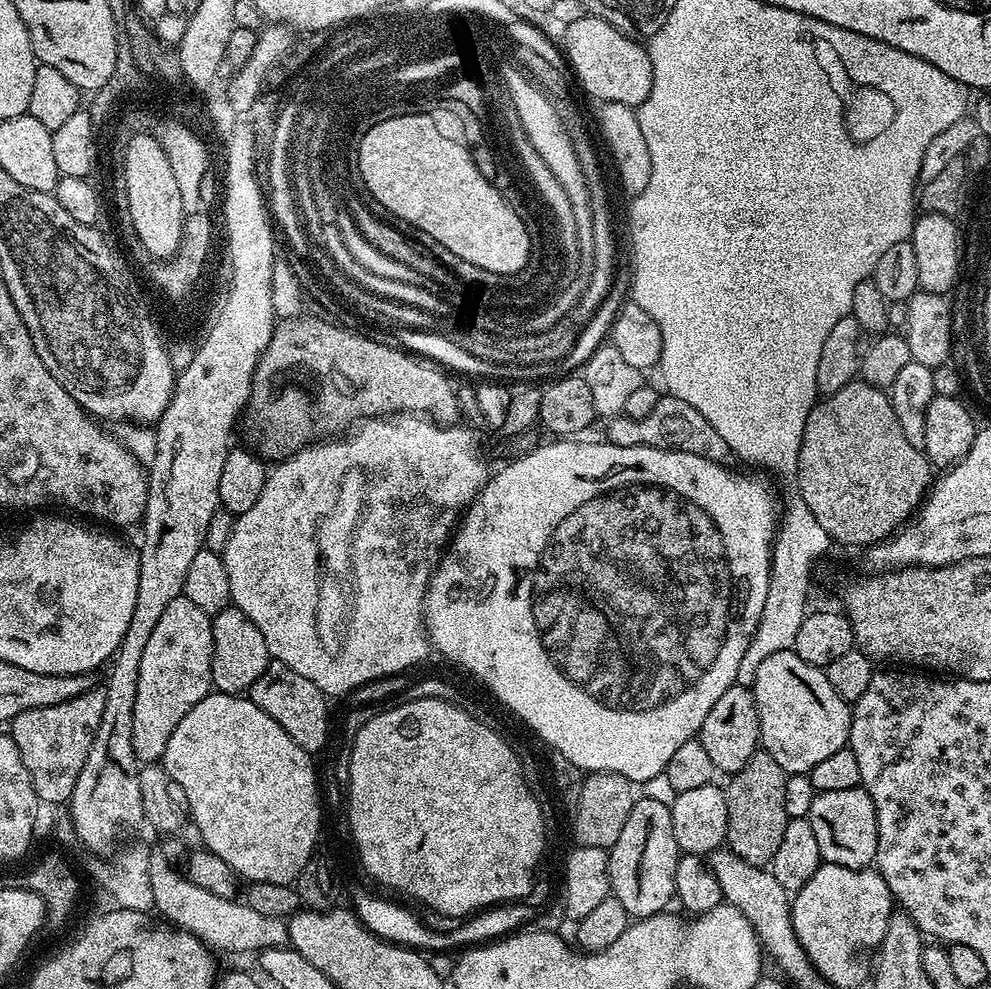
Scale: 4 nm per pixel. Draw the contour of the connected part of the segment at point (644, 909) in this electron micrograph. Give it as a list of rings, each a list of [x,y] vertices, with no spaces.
[[[645,798],[637,799],[618,842],[608,854],[608,886],[611,895],[622,902],[629,917],[643,918],[665,911],[676,895],[674,874],[682,853],[674,838],[671,807]]]

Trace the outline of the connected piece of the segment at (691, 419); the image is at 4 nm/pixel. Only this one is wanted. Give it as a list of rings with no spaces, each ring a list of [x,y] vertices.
[[[667,394],[649,410],[645,416],[628,416],[621,414],[613,416],[607,421],[603,439],[614,446],[650,446],[654,450],[674,450],[675,452],[689,452],[708,458],[710,462],[727,465],[733,459],[730,446],[718,435],[718,430],[710,426],[690,402],[682,402],[682,398],[674,398]]]

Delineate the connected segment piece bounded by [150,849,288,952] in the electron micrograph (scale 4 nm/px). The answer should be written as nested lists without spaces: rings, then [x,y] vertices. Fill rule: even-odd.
[[[157,849],[151,851],[150,880],[154,891],[155,909],[169,923],[195,934],[204,944],[215,951],[254,948],[256,952],[266,948],[283,947],[287,943],[287,923],[278,918],[269,918],[255,913],[246,902],[231,897],[222,897],[193,883],[177,869],[170,866],[165,854]]]

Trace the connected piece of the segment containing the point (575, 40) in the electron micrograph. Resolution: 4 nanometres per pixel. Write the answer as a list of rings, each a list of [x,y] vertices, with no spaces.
[[[591,14],[578,18],[578,22],[563,25],[562,32],[564,32],[562,52],[568,55],[568,64],[572,67],[577,82],[596,99],[596,102],[620,102],[636,108],[648,97],[652,85],[652,67],[647,47],[641,41],[630,39],[626,34],[614,30],[610,22]]]

